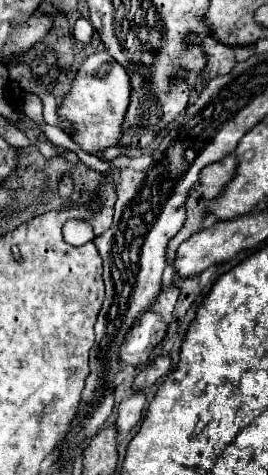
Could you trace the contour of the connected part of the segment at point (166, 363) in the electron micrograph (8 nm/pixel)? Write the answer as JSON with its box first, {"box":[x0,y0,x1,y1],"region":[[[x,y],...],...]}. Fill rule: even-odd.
{"box":[134,355,172,389],"region":[[[158,355],[154,361],[148,363],[146,369],[142,369],[134,381],[134,389],[148,387],[156,383],[160,377],[164,377],[172,369],[172,357],[170,355]]]}

